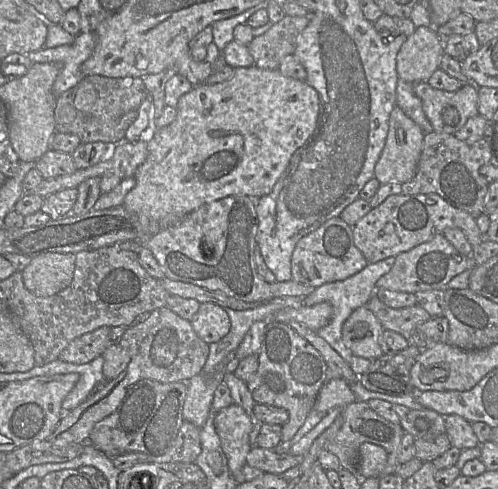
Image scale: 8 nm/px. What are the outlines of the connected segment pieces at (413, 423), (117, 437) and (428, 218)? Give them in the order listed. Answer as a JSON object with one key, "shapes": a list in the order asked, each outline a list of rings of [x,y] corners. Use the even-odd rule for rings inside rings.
{"shapes":[[[[393,404],[393,409],[400,418],[403,430],[415,439],[432,441],[446,433],[444,416],[434,410],[414,410],[399,404]]],[[[142,379],[130,385],[118,407],[94,425],[89,435],[94,447],[110,458],[126,452],[163,454],[173,444],[184,420],[185,382],[163,383]]],[[[437,194],[390,195],[379,206],[372,208],[352,228],[354,244],[368,263],[396,257],[419,244],[430,241],[437,234],[443,234],[447,228],[460,229],[472,247],[482,242],[482,233],[476,218],[451,206]]]]}

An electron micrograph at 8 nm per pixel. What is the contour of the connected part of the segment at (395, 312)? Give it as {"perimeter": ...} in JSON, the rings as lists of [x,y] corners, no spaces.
{"perimeter":[[[375,295],[370,298],[366,305],[384,329],[401,334],[409,343],[415,327],[432,318],[431,315],[419,305],[395,309],[384,304]]]}

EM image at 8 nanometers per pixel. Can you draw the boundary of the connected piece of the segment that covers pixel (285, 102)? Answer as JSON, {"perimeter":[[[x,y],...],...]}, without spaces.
{"perimeter":[[[256,66],[235,68],[234,75],[227,81],[218,84],[203,83],[194,86],[182,95],[176,106],[177,115],[168,126],[156,129],[147,136],[148,155],[138,167],[134,178],[135,186],[125,196],[122,206],[128,211],[135,212],[148,218],[158,220],[166,215],[188,215],[203,204],[232,195],[261,197],[273,189],[275,183],[289,164],[292,155],[302,147],[312,135],[319,113],[319,94],[305,81],[283,76],[278,70],[261,69]]]}

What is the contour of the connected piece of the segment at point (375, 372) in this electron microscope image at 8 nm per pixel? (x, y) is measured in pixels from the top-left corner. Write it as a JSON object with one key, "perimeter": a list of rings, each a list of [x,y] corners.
{"perimeter":[[[410,345],[395,354],[383,354],[371,360],[368,370],[359,376],[359,382],[368,390],[392,396],[413,396],[410,370],[422,349]]]}

